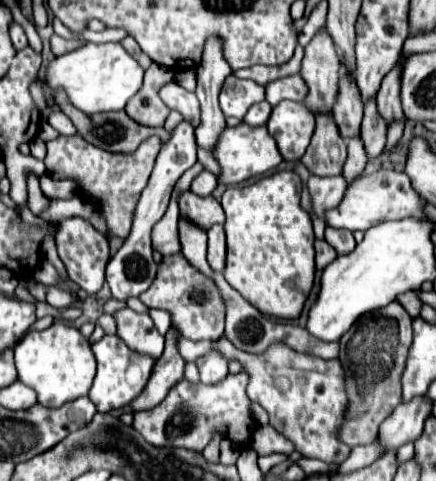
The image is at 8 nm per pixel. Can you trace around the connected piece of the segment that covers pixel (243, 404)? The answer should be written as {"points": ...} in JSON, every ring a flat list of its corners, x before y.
{"points":[[239,372,235,376,227,376,225,382,219,382,217,386,203,386,203,384,189,384,187,380,179,382,175,390,167,394,167,398,145,412,135,412,133,414,133,428,153,446,175,446,175,448,187,448,201,452,209,440,213,438,215,430,221,432,225,438,245,444,249,442,253,430,255,430,255,420,251,416,251,400,245,394,247,378,245,372]]}

